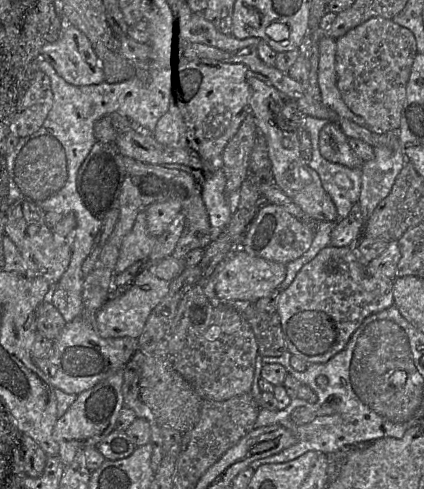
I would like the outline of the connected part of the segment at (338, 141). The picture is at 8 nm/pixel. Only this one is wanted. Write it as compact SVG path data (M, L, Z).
M328 122L320 130L319 150L328 161L349 168L361 168L364 162L352 151L348 137L334 122Z

